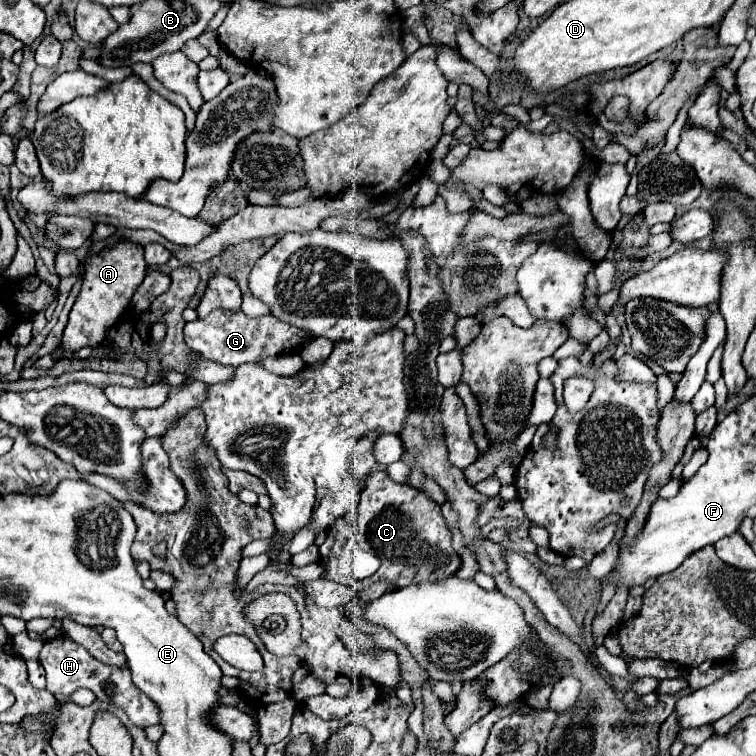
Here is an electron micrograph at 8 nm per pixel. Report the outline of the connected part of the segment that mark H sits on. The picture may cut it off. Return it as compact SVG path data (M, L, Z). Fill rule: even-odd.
M60 635L58 639L52 639L52 641L44 643L44 647L40 651L40 663L46 671L46 689L50 693L68 697L76 689L86 687L100 701L106 701L106 703L112 703L112 705L120 707L136 727L148 727L148 725L158 723L156 705L132 683L128 667L112 667L112 665L106 665L106 663L98 661L84 647L74 643L68 635Z

